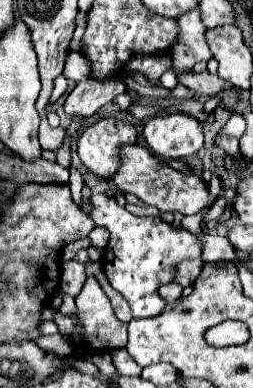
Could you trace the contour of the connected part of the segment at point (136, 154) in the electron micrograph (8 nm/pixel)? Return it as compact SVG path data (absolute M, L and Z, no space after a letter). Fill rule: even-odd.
M128 146L128 154L124 152L124 164L112 176L112 184L122 192L130 192L138 196L146 206L154 206L160 212L180 212L180 214L198 214L214 206L216 198L210 194L208 184L200 176L184 176L176 170L166 168L164 162L154 160L144 146Z

